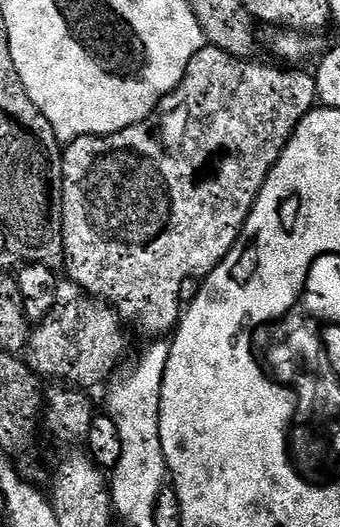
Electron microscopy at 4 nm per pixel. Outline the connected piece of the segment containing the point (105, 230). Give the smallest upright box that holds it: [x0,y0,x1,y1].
[61,45,318,336]

